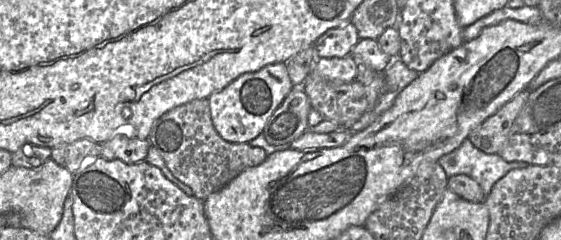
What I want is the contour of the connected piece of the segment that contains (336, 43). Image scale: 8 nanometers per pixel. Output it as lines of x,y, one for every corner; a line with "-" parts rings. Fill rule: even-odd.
347,21
339,27
327,30
312,47
317,58
341,58
350,55
359,40
355,25

